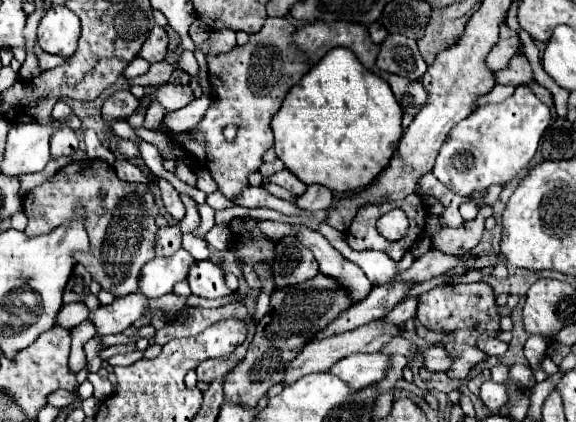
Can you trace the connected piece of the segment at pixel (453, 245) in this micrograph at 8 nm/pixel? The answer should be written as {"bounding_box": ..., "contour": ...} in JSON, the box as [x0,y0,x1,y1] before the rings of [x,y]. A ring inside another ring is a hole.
{"bounding_box":[433,206,491,256],"contour":[[[485,206],[479,210],[475,220],[463,222],[459,228],[441,228],[439,234],[433,238],[433,246],[445,254],[465,256],[469,250],[473,250],[483,234],[483,222],[487,216],[491,216],[491,208]]]}

